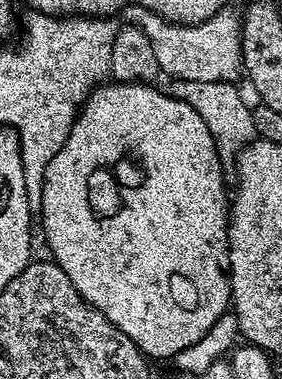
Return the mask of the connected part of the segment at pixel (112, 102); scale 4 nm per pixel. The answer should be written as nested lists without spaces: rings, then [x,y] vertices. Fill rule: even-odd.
[[[104,82],[95,91],[88,96],[87,100],[79,109],[76,116],[69,138],[65,142],[65,146],[61,146],[61,150],[57,150],[57,154],[53,154],[53,162],[49,162],[49,166],[45,170],[45,178],[43,179],[43,189],[41,190],[41,210],[38,215],[43,219],[43,236],[47,239],[47,248],[50,259],[61,266],[61,270],[65,270],[65,274],[69,274],[69,282],[73,282],[73,286],[77,286],[77,294],[81,294],[81,298],[85,298],[85,302],[89,302],[101,314],[105,314],[105,318],[109,318],[109,322],[113,322],[113,326],[117,326],[117,330],[125,333],[131,341],[139,347],[140,352],[144,356],[155,360],[170,361],[179,352],[185,351],[189,346],[193,346],[193,342],[201,342],[201,338],[205,338],[207,331],[213,326],[213,322],[217,322],[217,318],[221,318],[221,314],[229,311],[231,302],[231,263],[229,262],[230,246],[227,244],[227,221],[229,219],[229,184],[223,181],[225,169],[223,163],[219,161],[219,151],[215,149],[215,139],[213,134],[209,134],[209,126],[205,126],[205,122],[201,119],[201,114],[197,114],[197,110],[193,110],[193,106],[189,106],[185,102],[181,102],[177,98],[173,98],[162,87],[152,86],[147,82]]]

